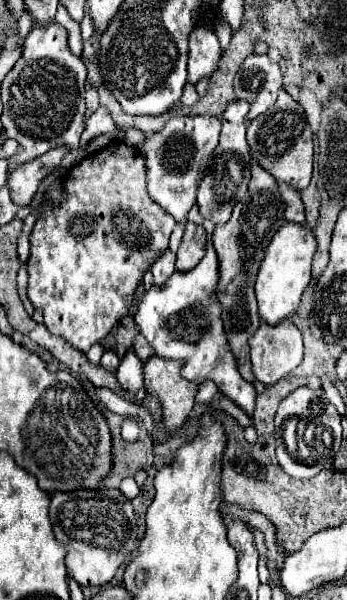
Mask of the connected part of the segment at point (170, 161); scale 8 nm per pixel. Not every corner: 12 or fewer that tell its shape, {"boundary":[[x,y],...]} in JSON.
{"boundary":[[173,116],[141,148],[147,192],[187,222],[221,118]]}

